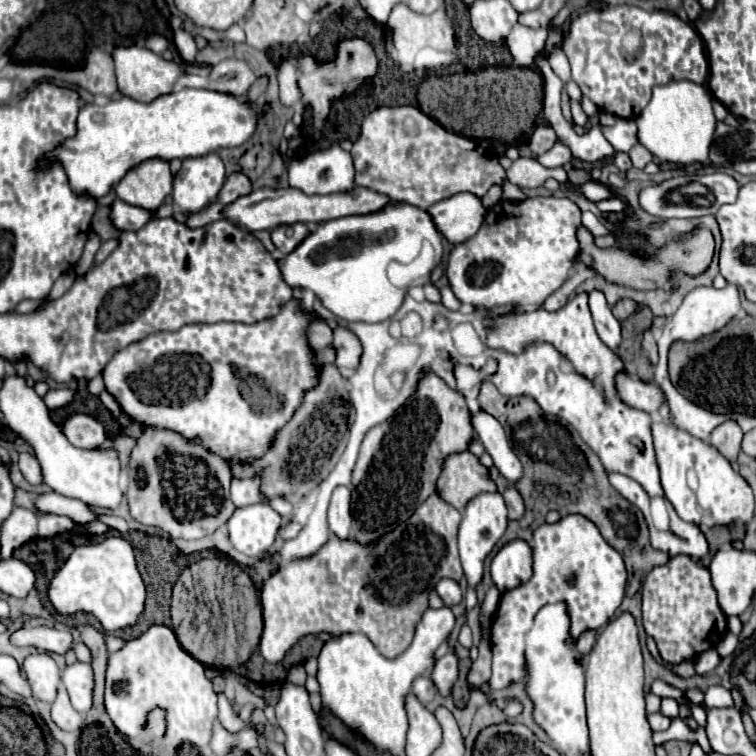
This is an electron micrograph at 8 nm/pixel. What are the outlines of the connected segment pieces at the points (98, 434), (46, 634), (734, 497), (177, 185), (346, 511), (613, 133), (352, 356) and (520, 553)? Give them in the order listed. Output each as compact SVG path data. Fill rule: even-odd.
M86 413L70 415L62 423L62 431L74 447L82 447L82 449L96 449L106 439L106 431L102 423Z
M20 627L10 633L10 643L16 647L38 647L42 651L54 651L64 655L72 649L72 637L68 631L58 631L50 627Z
M654 421L650 431L664 495L674 505L680 519L696 523L706 531L714 525L730 525L734 521L746 523L754 517L754 495L748 481L732 469L730 461L726 461L718 449L672 423Z
M216 153L184 159L182 169L174 177L172 199L180 209L196 213L216 199L224 179L224 163Z
M338 485L332 493L330 499L330 509L328 509L328 525L330 531L336 533L340 539L346 539L350 535L350 487Z
M616 119L616 125L612 127L600 125L600 129L616 151L630 151L638 143L634 119Z
M336 327L332 345L336 351L334 365L338 365L338 369L354 369L358 365L358 357L362 353L360 341L348 329Z
M508 541L492 559L490 575L500 591L508 591L532 577L532 549L526 541Z

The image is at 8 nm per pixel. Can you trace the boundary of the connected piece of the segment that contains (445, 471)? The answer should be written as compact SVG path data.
M466 451L452 453L442 461L436 489L446 503L462 511L472 497L484 491L496 491L496 485L490 479L488 469L478 463L478 457L472 451Z

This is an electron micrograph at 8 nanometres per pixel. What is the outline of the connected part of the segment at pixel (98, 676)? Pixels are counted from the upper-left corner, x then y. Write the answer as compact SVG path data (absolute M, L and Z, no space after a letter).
M86 625L82 629L82 641L84 645L90 649L92 653L92 671L94 671L94 705L104 705L102 695L104 695L104 673L106 673L106 659L108 659L108 651L104 645L104 635L100 631L96 631L94 627Z

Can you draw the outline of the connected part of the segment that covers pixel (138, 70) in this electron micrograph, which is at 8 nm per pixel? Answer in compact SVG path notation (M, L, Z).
M116 47L110 51L110 57L114 59L114 69L116 69L116 81L118 81L118 91L126 97L132 97L142 103L154 101L158 95L170 93L172 85L178 81L182 75L182 69L174 61L166 61L160 55L152 53L146 47Z

